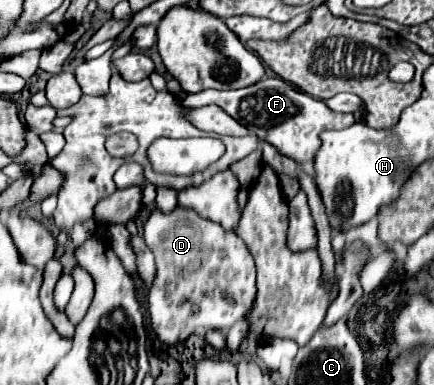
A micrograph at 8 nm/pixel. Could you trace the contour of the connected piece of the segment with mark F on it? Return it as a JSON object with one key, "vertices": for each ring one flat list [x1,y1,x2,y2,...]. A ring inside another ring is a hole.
{"vertices":[[267,77,243,89,227,89,227,91,205,89,199,93,189,93,183,99,183,105,187,107,203,107,211,103,219,105,237,123,253,131,259,137,259,141,273,145,279,153,291,157,297,163,311,161,315,157,321,145,319,141,321,131,347,129,355,123,353,114,333,113,331,109,327,109,323,101,313,99,311,95,299,91,295,85,289,85,281,77]]}

